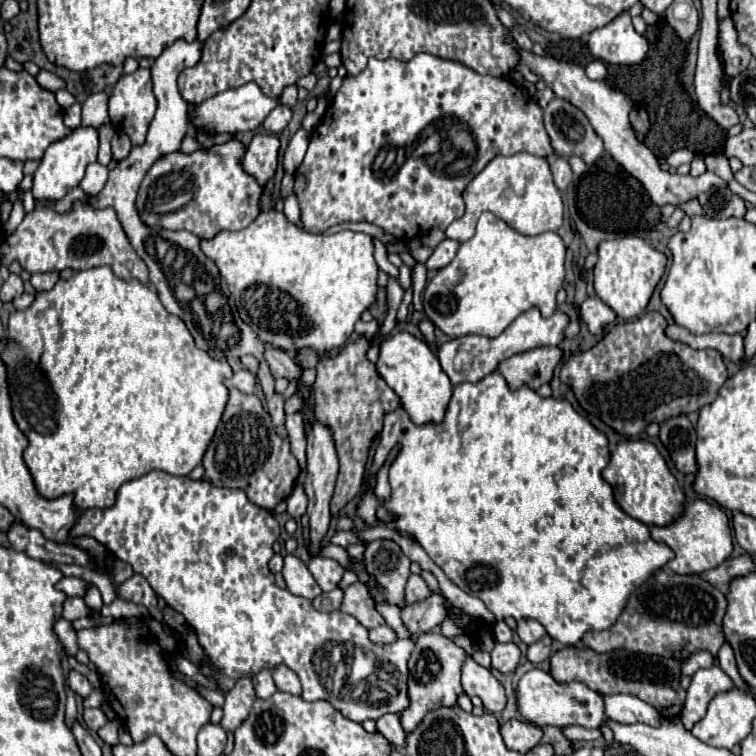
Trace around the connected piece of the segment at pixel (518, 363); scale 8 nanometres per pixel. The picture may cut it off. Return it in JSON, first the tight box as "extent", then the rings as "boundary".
{"extent":[497,348,563,390],"boundary":[[[535,348],[521,354],[515,354],[507,360],[503,360],[497,368],[509,382],[511,390],[519,390],[523,386],[529,386],[537,390],[543,384],[549,384],[553,378],[555,366],[563,360],[561,348]]]}

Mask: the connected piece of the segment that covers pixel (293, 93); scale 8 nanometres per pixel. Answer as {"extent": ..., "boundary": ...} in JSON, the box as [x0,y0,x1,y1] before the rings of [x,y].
{"extent":[279,84,297,108],"boundary":[[[295,84],[287,86],[283,90],[283,94],[279,96],[279,102],[285,104],[285,106],[289,106],[289,108],[295,108],[295,104],[297,104],[297,86]]]}

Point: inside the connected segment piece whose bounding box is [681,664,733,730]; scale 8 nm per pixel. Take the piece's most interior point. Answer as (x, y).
(708, 682)

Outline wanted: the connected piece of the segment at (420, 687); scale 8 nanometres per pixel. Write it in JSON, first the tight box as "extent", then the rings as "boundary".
{"extent":[399,632,467,734],"boundary":[[[427,632],[419,634],[415,640],[415,650],[409,658],[409,680],[407,680],[407,698],[409,706],[399,712],[401,726],[407,734],[411,734],[427,712],[431,712],[437,706],[455,708],[457,698],[463,694],[461,686],[461,666],[467,658],[467,652],[453,644],[451,638],[439,634],[439,632]]]}

